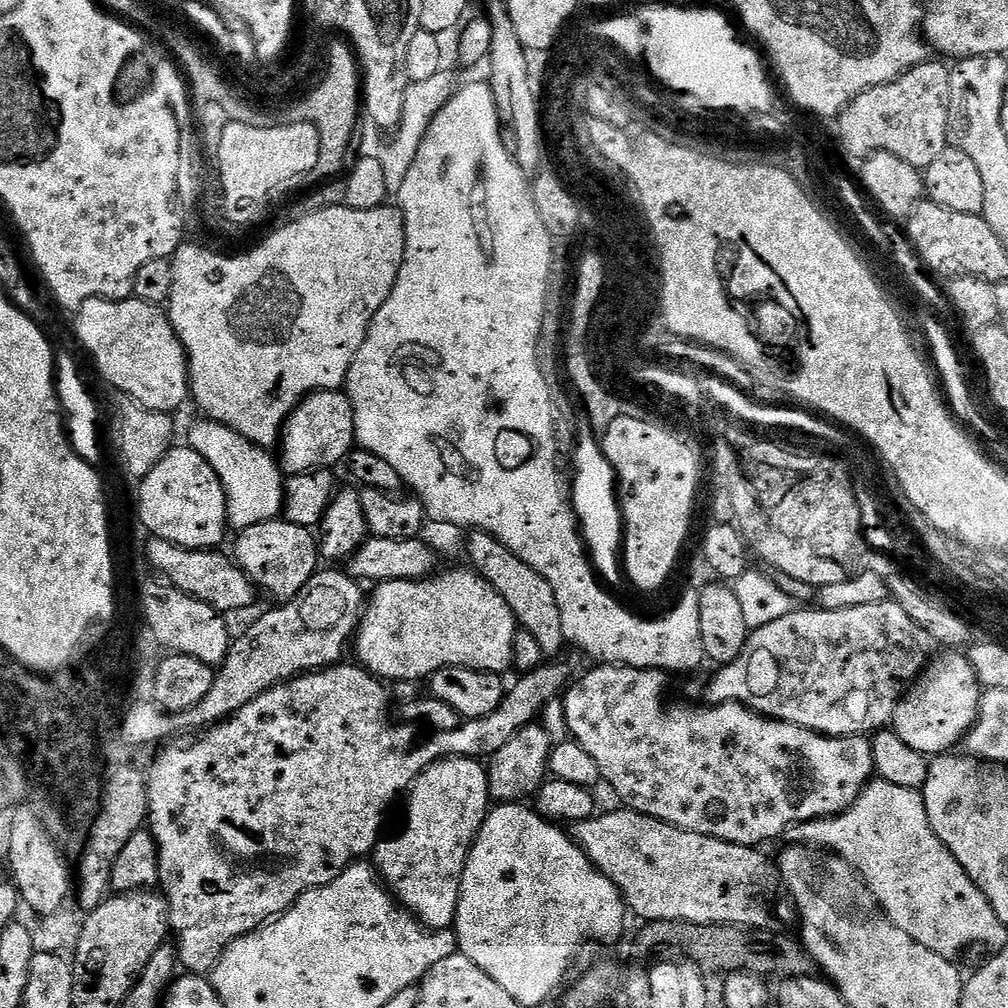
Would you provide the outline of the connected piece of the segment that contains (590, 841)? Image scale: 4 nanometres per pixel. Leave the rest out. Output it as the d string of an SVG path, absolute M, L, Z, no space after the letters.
M627 806L621 809L621 812L594 815L571 825L570 835L588 853L597 872L615 882L631 915L633 912L641 916L644 922L681 920L695 924L741 924L763 929L771 929L776 924L782 881L777 861L773 857L771 860L764 850L682 830L645 812L634 812Z

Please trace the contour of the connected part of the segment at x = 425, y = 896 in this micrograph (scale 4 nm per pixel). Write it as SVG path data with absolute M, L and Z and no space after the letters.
M449 756L437 760L421 772L407 793L408 825L401 836L393 840L381 839L374 849L374 867L382 877L393 897L429 930L448 930L455 925L456 911L460 901L460 887L466 870L472 843L480 832L490 811L488 795L488 773L479 760L468 760L465 756Z

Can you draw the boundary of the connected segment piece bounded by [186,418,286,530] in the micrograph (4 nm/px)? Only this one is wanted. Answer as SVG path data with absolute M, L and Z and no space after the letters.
M200 418L189 430L186 444L198 450L198 454L202 454L202 458L214 466L214 474L218 474L218 482L222 482L222 490L226 494L228 522L233 529L249 528L258 522L275 520L281 515L286 476L271 451L242 438L242 434L230 430L230 426L222 426L207 418Z

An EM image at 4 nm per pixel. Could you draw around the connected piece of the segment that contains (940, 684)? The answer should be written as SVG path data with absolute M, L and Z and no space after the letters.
M946 652L944 656L933 659L928 668L921 673L921 677L905 693L895 714L892 716L890 725L891 731L906 742L906 746L911 746L913 750L918 750L923 756L935 758L951 753L956 743L963 741L976 725L976 720L980 714L980 701L982 699L982 685L978 679L976 671L969 662L967 655L960 652Z

